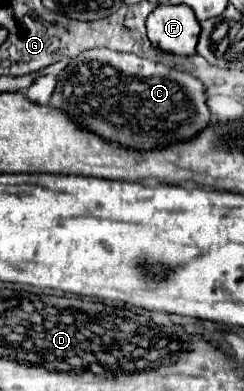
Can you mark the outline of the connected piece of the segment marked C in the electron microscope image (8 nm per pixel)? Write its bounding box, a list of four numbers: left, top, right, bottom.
[49,49,213,151]

